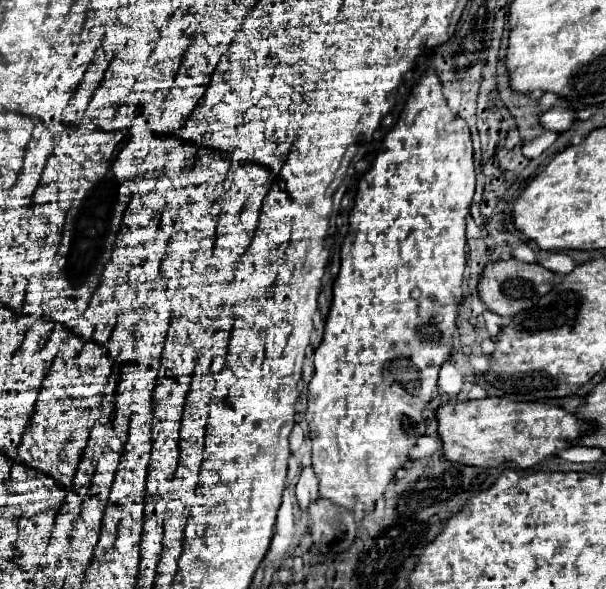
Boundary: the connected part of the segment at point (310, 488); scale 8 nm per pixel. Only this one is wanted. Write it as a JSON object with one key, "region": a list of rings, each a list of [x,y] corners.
{"region":[[[305,456],[303,458],[303,472],[301,472],[299,482],[297,482],[297,500],[299,500],[299,506],[307,508],[311,502],[315,502],[317,492],[319,492],[319,478],[317,478],[317,474],[311,468],[311,458]]]}

